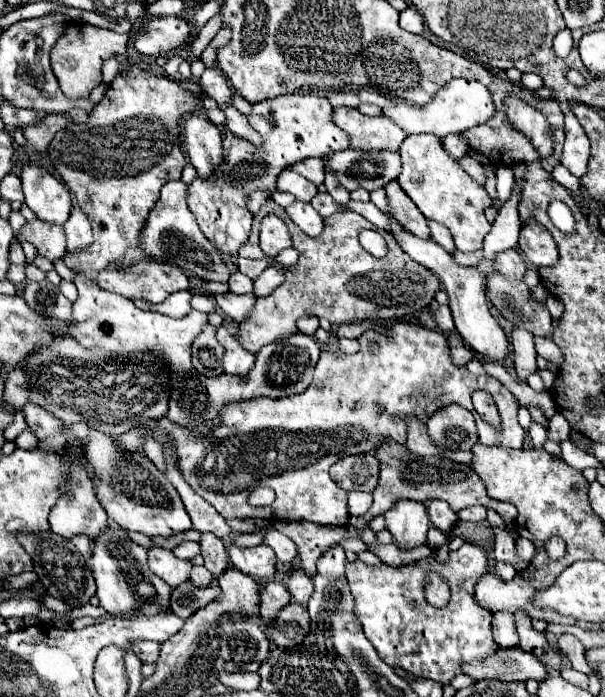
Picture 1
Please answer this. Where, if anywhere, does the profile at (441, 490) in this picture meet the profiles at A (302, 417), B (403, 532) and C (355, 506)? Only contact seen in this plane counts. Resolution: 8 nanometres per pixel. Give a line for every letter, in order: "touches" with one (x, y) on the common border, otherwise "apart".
A: touches (388, 438)
B: touches (403, 498)
C: touches (371, 504)

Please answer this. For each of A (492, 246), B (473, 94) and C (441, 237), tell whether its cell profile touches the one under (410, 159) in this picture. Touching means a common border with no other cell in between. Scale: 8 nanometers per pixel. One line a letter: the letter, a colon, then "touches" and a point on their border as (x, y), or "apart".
A: touches (485, 235)
B: touches (426, 132)
C: touches (447, 228)

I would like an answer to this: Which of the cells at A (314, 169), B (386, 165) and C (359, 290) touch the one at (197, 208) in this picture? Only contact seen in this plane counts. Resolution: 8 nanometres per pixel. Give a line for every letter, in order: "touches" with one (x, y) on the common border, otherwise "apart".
A: touches (304, 160)
B: touches (339, 150)
C: touches (248, 235)

